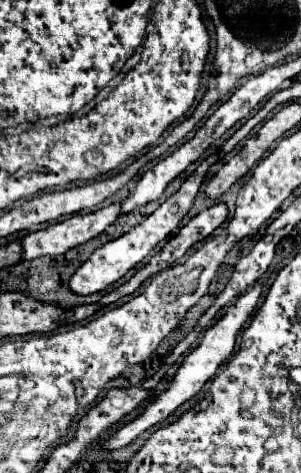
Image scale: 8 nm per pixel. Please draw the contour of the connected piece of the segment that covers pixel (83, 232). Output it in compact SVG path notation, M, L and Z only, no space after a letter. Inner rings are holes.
M112 203L108 207L102 207L98 209L96 213L86 213L86 215L74 215L70 219L64 219L64 221L58 221L58 223L50 223L34 233L28 233L24 239L22 239L22 247L24 247L24 253L22 253L22 259L36 259L36 257L44 257L44 255L62 255L66 253L68 249L76 247L76 245L82 245L86 243L88 239L94 239L98 237L102 231L106 231L108 225L112 225L118 217L120 217L120 207L122 203Z

